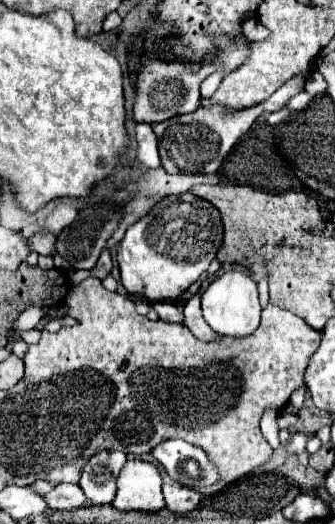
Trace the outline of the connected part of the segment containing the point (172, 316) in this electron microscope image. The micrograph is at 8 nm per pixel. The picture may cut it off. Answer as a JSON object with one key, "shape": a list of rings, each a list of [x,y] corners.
{"shape":[[[156,301],[156,303],[150,303],[150,307],[158,313],[158,317],[162,321],[172,321],[172,323],[182,323],[178,317],[176,317],[176,305],[172,305],[170,301]]]}

